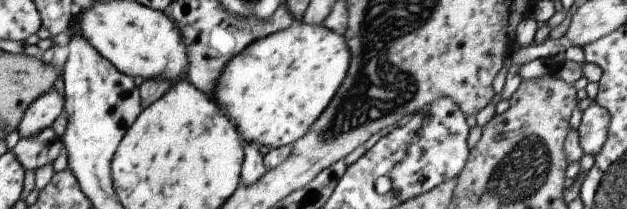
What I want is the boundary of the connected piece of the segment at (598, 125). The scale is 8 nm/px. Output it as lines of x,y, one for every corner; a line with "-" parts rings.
595,102
581,112
581,119
575,131
583,154
595,157
606,140
609,114

